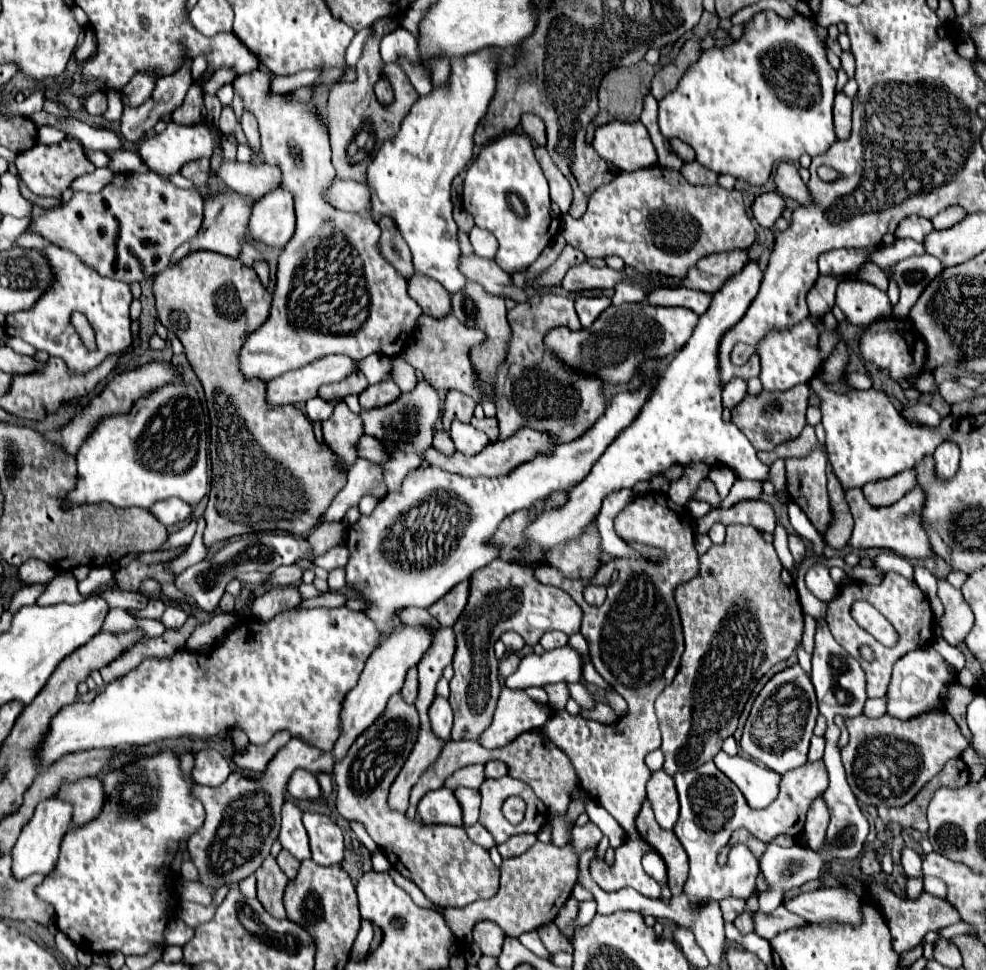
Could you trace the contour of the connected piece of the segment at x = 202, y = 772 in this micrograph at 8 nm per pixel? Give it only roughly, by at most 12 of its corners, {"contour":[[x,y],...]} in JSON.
{"contour":[[216,749],[196,753],[192,777],[206,787],[220,787],[232,773]]}

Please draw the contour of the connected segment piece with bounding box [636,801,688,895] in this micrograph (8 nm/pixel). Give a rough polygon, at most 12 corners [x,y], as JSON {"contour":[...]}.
{"contour":[[650,801],[642,803],[636,827],[664,859],[668,887],[680,895],[688,857],[672,831],[656,823]]}

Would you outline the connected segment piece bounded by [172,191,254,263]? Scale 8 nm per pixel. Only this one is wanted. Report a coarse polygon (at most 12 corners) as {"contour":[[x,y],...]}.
{"contour":[[210,191],[198,235],[174,251],[172,263],[200,249],[238,257],[254,201]]}

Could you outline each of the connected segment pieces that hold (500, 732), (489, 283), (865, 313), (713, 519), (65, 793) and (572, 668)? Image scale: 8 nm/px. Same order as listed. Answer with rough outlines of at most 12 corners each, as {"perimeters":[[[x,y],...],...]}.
{"perimeters":[[[504,687],[494,721],[478,737],[486,749],[504,747],[540,729],[554,707]],[[460,255],[458,269],[488,293],[526,299],[494,259]],[[844,281],[836,305],[854,325],[890,313],[884,291],[866,281]],[[742,501],[693,519],[698,535],[718,521],[752,525],[774,533],[774,509],[768,503]],[[102,781],[62,785],[58,797],[74,805],[72,825],[92,821],[102,807]],[[564,645],[544,655],[530,653],[508,689],[578,683],[580,655]]]}

